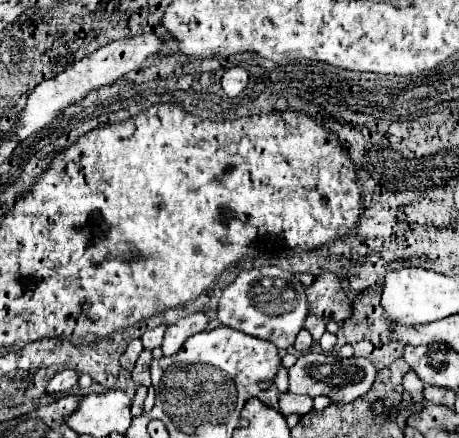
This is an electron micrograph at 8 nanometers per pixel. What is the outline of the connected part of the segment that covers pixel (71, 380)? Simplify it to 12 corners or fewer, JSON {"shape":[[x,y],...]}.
{"shape":[[64,370],[48,382],[48,394],[68,392],[80,374]]}

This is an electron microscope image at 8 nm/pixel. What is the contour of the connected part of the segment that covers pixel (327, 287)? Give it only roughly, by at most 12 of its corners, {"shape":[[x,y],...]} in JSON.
{"shape":[[336,274],[306,288],[310,314],[326,322],[350,316],[352,306]]}

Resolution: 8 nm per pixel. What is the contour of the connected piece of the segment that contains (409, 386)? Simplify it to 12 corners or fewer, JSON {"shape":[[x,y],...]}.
{"shape":[[410,370],[404,376],[404,390],[412,400],[424,402],[420,378]]}

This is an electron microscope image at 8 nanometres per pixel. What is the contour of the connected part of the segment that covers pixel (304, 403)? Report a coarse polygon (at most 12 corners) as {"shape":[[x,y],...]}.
{"shape":[[282,393],[278,410],[284,416],[312,410],[312,398]]}

